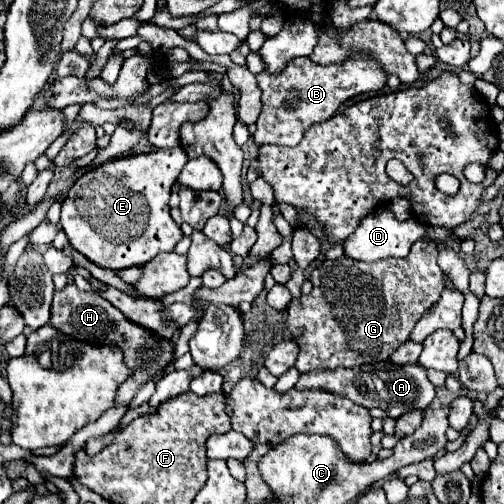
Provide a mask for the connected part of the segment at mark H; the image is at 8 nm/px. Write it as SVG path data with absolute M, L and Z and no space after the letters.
M66 286L60 292L54 292L52 308L50 308L50 324L52 328L60 330L62 334L82 340L86 344L100 344L100 346L114 346L120 348L124 354L124 364L132 370L132 376L120 384L116 392L114 404L130 404L132 398L138 394L142 384L148 380L158 380L160 376L166 374L168 366L174 360L174 342L164 340L162 336L156 336L154 332L148 332L148 328L140 328L132 324L126 316L118 312L108 300L100 298L96 292L78 292L76 286Z

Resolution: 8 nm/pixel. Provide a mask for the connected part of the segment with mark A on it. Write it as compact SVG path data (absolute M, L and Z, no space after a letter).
M376 362L376 364L362 364L356 368L336 368L336 370L312 370L310 374L300 374L296 382L296 390L326 390L338 396L352 400L354 404L366 408L384 408L388 410L390 418L400 418L406 410L426 410L428 404L434 400L434 384L426 378L426 372L418 364L410 366L396 366L390 362Z

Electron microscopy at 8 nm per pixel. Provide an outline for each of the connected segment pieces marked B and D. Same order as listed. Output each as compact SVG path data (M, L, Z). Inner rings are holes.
M366 56L350 58L342 64L318 66L310 58L292 58L288 60L280 76L268 76L268 70L262 70L258 76L258 88L262 90L262 112L256 120L254 144L282 144L296 146L304 132L318 122L332 118L342 102L362 92L376 92L386 84L386 72Z
M382 208L362 218L354 234L344 240L344 256L352 260L362 260L362 262L376 262L376 260L386 260L386 258L406 258L410 252L410 246L416 240L420 240L424 234L426 234L426 226L422 226L418 220L410 218L404 222L398 222L388 208Z

